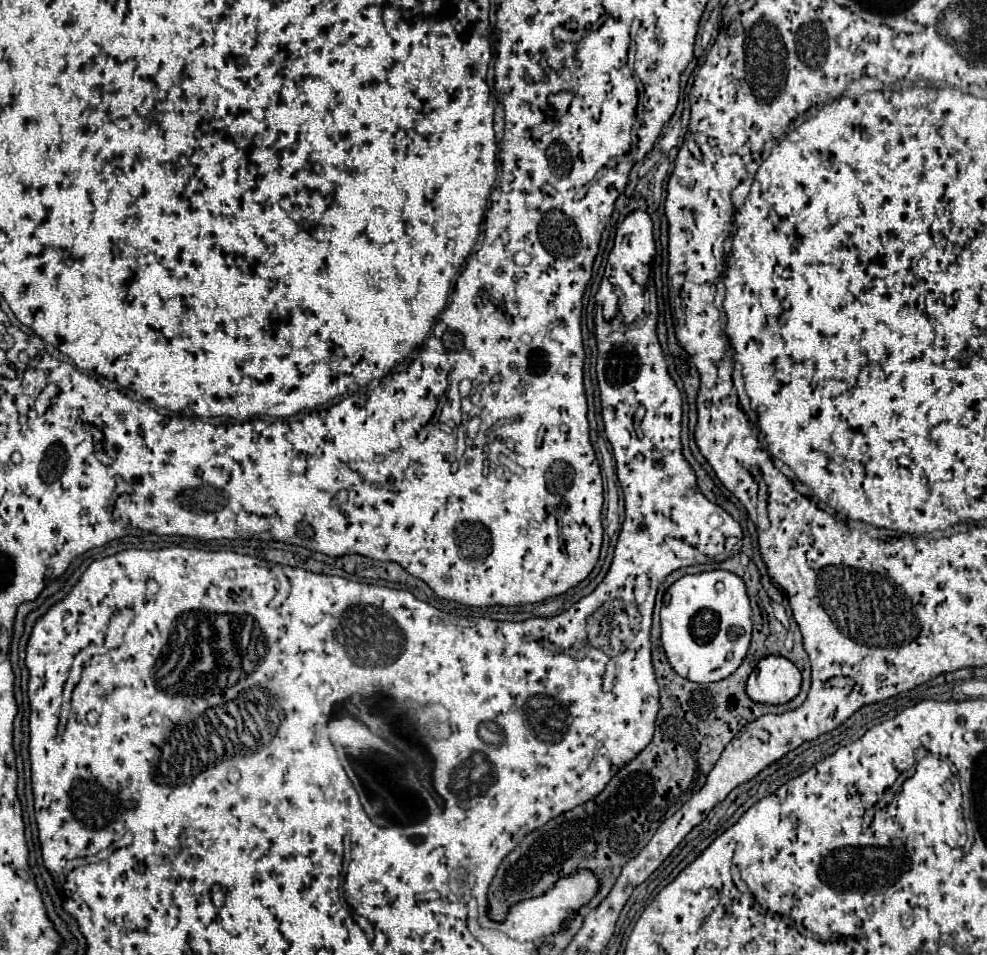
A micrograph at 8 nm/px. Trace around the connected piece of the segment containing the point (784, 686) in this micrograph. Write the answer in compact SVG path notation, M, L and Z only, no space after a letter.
M766 656L752 670L746 692L754 702L786 704L800 692L800 670L784 656Z

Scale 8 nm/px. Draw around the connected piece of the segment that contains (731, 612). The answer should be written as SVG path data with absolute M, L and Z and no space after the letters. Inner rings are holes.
M708 570L686 574L668 588L668 602L660 612L662 646L672 668L692 682L708 684L728 678L740 666L750 646L752 608L744 580L728 570ZM722 580L724 592L716 592L714 584Z

